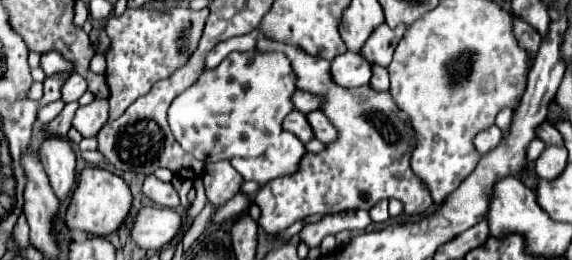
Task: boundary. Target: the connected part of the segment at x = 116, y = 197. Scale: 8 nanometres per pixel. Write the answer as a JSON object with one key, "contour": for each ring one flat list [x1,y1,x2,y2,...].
{"contour":[[83,169,79,185,73,193,73,199,69,203,67,209,67,225,71,231,85,231,97,237,105,237,111,235,115,231,119,231,121,225,125,225,125,221,129,219,129,211,131,211,131,203,133,203,133,195,131,189,127,187,127,183,105,169]]}

